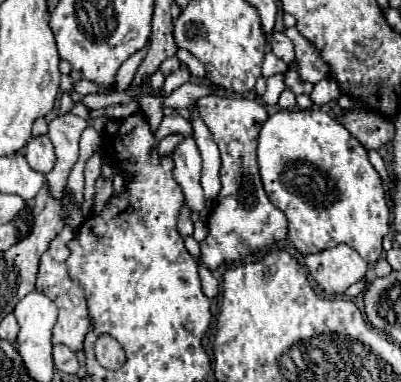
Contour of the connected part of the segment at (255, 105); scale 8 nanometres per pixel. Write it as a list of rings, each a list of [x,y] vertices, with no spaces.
[[[206,95],[198,101],[196,107],[200,111],[202,121],[214,135],[214,141],[222,155],[222,169],[220,169],[222,191],[208,217],[210,233],[200,243],[202,263],[210,271],[216,271],[220,265],[234,263],[242,257],[248,257],[264,249],[274,241],[286,239],[286,217],[266,197],[258,173],[258,159],[256,159],[258,133],[264,121],[268,119],[264,105],[244,97]]]

